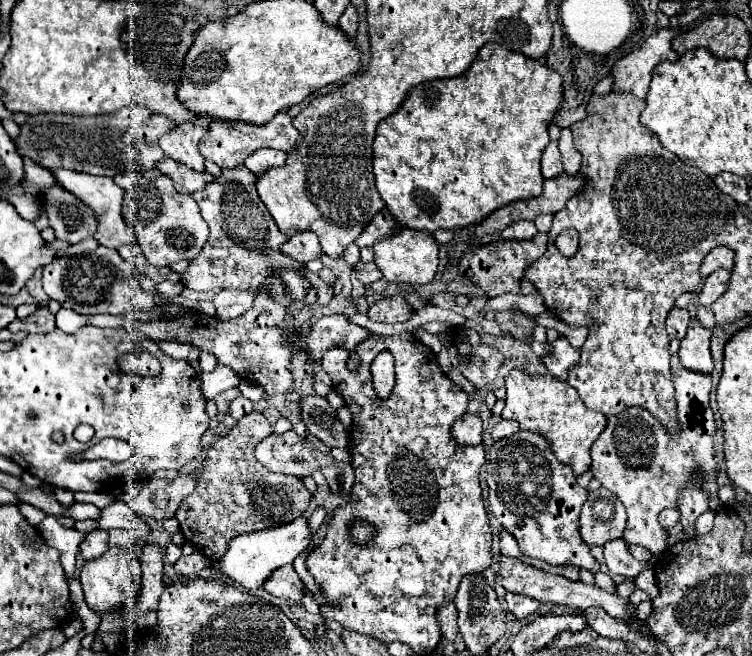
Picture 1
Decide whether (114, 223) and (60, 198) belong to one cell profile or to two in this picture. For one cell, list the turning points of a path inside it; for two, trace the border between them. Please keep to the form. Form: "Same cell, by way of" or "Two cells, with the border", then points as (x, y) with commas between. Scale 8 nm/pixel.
Two cells, with the border (57, 184), (64, 186), (70, 193), (73, 193), (84, 203), (91, 206), (94, 213), (99, 217), (95, 238)

